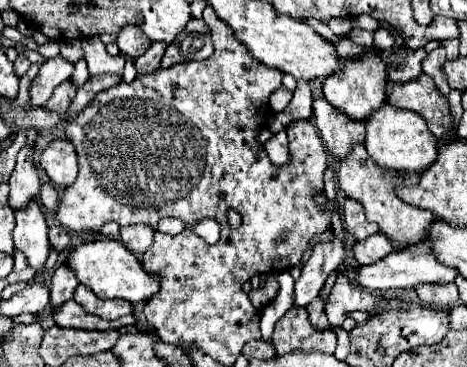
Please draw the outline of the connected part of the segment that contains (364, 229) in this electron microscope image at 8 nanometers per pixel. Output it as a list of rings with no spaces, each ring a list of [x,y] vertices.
[[[345,199],[343,213],[345,213],[345,229],[357,241],[367,239],[379,231],[379,227],[375,227],[375,223],[367,221],[363,205],[359,205],[355,199]]]

